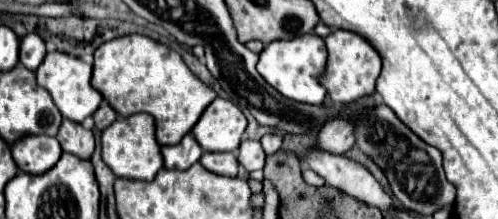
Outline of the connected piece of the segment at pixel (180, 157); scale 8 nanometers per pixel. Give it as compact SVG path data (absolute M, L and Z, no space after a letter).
M191 134L183 136L183 140L179 144L161 148L161 156L165 160L163 164L169 170L187 170L201 158L201 154L203 154L203 150Z

